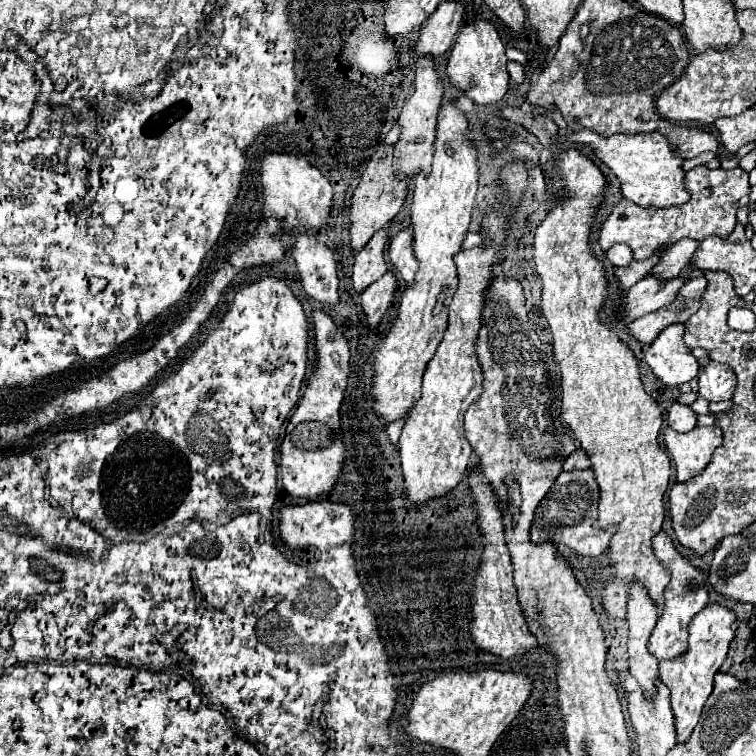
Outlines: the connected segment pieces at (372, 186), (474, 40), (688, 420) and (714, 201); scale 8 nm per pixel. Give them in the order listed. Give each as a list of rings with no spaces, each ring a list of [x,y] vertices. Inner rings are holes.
[[[386,145],[378,147],[378,151],[372,155],[372,159],[368,161],[368,165],[362,173],[358,187],[352,193],[352,199],[350,199],[350,247],[356,253],[372,239],[372,235],[378,229],[386,227],[396,217],[400,207],[404,205],[406,183],[398,181],[394,175],[392,151],[394,151],[394,147],[386,147]]]
[[[474,21],[472,25],[464,25],[456,45],[450,51],[448,63],[446,63],[446,75],[450,83],[466,93],[468,99],[472,99],[476,105],[492,105],[500,101],[508,91],[508,71],[506,71],[506,55],[504,55],[504,43],[498,37],[498,31],[488,21]]]
[[[674,403],[668,409],[668,425],[678,431],[678,433],[686,433],[692,431],[696,427],[696,413],[688,407],[688,405],[680,405]]]
[[[700,165],[684,175],[684,185],[690,193],[690,201],[680,207],[642,209],[632,201],[620,201],[608,215],[608,219],[602,223],[598,239],[602,251],[608,251],[614,243],[626,243],[632,249],[634,259],[644,261],[684,237],[690,237],[694,241],[704,241],[710,235],[726,239],[736,227],[738,201],[744,195],[750,195],[748,173],[740,167],[724,171],[722,167],[708,169],[706,165]]]

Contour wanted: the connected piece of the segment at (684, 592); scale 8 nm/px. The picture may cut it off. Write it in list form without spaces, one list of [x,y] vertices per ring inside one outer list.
[[[660,531],[654,537],[654,551],[656,551],[656,557],[660,559],[660,563],[664,563],[670,571],[670,583],[666,587],[666,611],[658,619],[656,629],[652,631],[652,635],[648,639],[650,655],[654,655],[658,661],[662,661],[662,659],[676,659],[676,657],[684,655],[684,651],[688,649],[688,623],[692,621],[692,617],[696,613],[700,613],[708,605],[708,583],[704,581],[706,575],[700,573],[698,569],[694,569],[690,565],[690,561],[686,561],[680,555],[680,551],[674,547],[674,543],[666,537],[664,531]]]

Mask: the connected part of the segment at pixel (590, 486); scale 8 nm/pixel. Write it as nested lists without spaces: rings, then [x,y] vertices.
[[[590,469],[560,473],[552,485],[552,491],[548,491],[548,495],[540,501],[540,507],[536,509],[530,539],[536,545],[544,541],[550,541],[552,545],[564,543],[576,555],[598,557],[608,549],[614,529],[612,527],[608,531],[596,529],[592,525],[596,519],[596,511],[598,511],[598,483],[594,479],[594,473]]]

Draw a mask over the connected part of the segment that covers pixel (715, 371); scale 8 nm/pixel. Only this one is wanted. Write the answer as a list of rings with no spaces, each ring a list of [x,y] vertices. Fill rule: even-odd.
[[[710,361],[706,367],[700,367],[698,373],[698,393],[706,401],[724,401],[732,399],[736,379],[734,371],[728,365],[720,365],[716,361]]]

